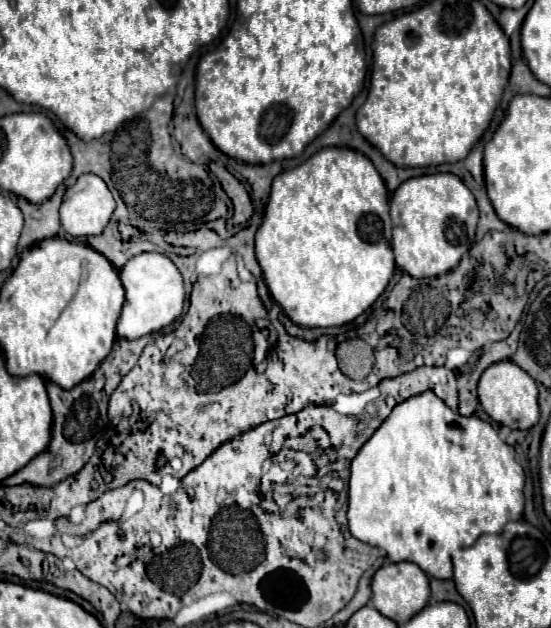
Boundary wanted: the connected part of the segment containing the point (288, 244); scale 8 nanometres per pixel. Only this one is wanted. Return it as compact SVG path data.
M326 147L272 181L264 221L256 233L256 259L284 313L302 327L338 327L354 321L386 289L394 275L388 189L374 163L350 147Z

